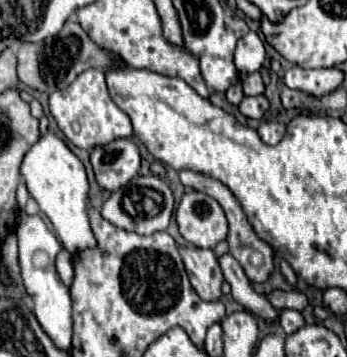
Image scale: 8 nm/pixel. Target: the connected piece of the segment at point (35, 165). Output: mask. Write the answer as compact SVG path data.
M50 131L44 133L24 155L20 173L28 187L28 193L40 205L40 211L50 219L56 229L56 237L62 241L64 249L70 253L80 251L82 247L94 247L96 239L88 223L86 203L88 203L88 179L82 161L66 147L62 139L52 135Z

